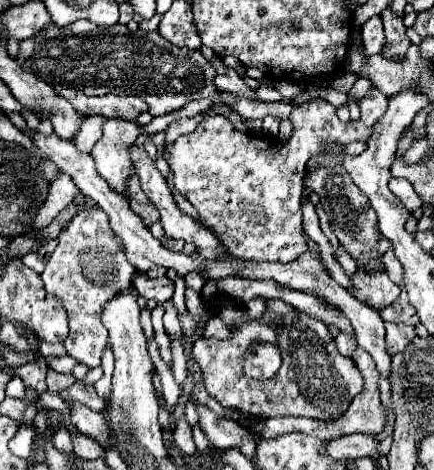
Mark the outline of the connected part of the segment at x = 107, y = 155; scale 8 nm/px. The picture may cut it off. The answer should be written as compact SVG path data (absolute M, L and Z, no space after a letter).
M106 119L104 133L92 149L92 157L96 161L96 169L100 177L116 193L124 193L126 189L126 181L130 177L130 165L132 165L128 159L128 145L136 141L138 133L140 129L136 123Z

